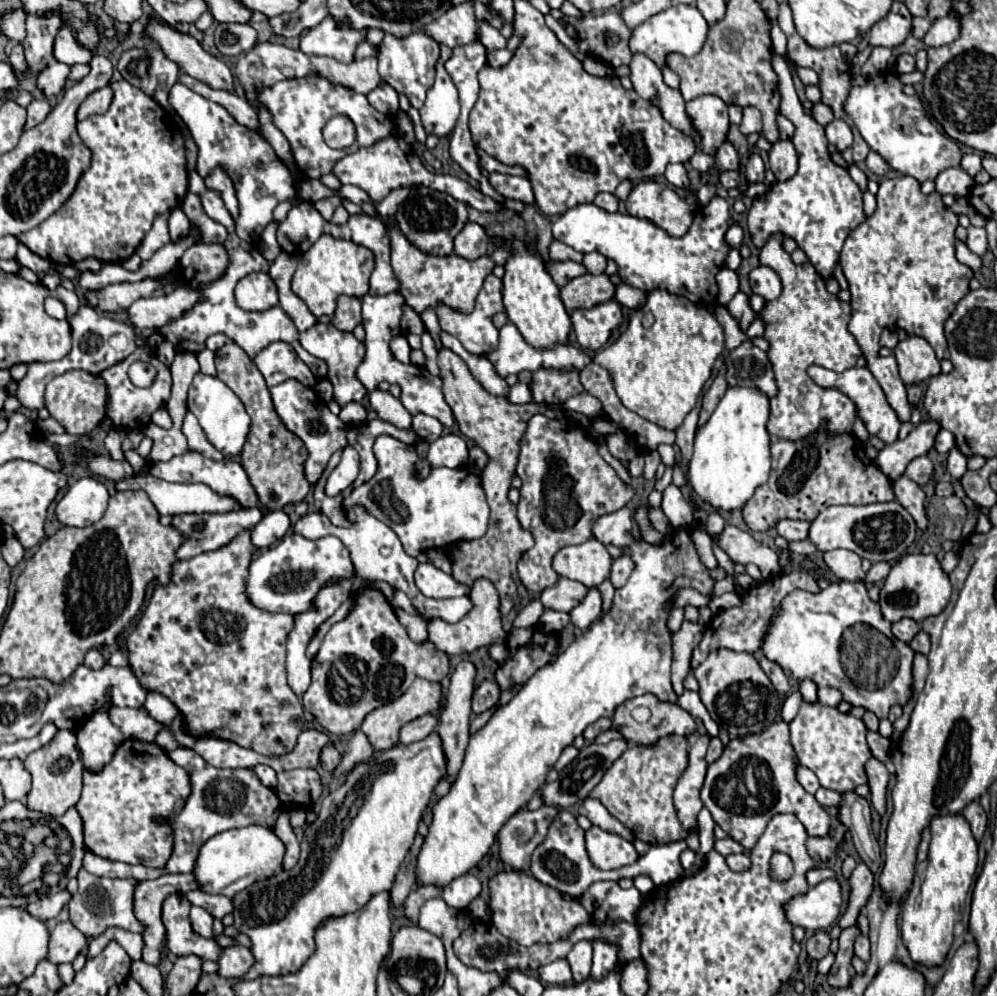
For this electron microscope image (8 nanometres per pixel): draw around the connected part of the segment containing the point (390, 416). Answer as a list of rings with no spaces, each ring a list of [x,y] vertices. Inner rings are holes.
[[[373,390],[369,392],[369,402],[371,410],[375,410],[381,420],[391,422],[397,428],[411,428],[411,414],[405,410],[399,398],[383,390]]]

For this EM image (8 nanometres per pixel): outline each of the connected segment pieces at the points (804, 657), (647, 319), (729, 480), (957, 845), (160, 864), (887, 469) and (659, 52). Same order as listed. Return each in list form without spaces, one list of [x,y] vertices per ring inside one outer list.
[[[833,582],[819,594],[811,594],[805,590],[793,590],[791,594],[787,594],[781,602],[781,608],[777,610],[777,616],[773,616],[769,636],[765,636],[763,654],[769,660],[781,664],[781,668],[791,672],[797,680],[809,678],[819,688],[839,688],[845,702],[863,706],[877,718],[887,718],[891,706],[905,706],[913,696],[911,668],[915,652],[909,648],[909,644],[895,640],[895,636],[891,634],[891,622],[883,618],[879,604],[869,598],[863,582]]]
[[[653,290],[647,304],[633,312],[627,332],[613,346],[599,350],[593,360],[613,372],[617,396],[629,410],[675,432],[695,408],[721,352],[723,328],[707,308],[683,296]]]
[[[733,386],[717,404],[709,422],[697,428],[695,452],[689,462],[689,484],[695,498],[721,512],[743,508],[755,488],[765,484],[771,470],[771,434],[767,430],[769,396],[759,388]]]
[[[961,814],[935,816],[929,828],[931,846],[926,860],[917,863],[912,887],[902,902],[900,930],[913,962],[937,966],[943,964],[953,944],[953,928],[963,916],[965,898],[977,870],[977,842]]]
[[[127,738],[117,746],[109,764],[99,772],[85,768],[83,772],[83,794],[77,802],[77,810],[83,818],[85,846],[107,860],[119,860],[127,864],[145,864],[149,868],[165,868],[173,852],[173,820],[183,810],[187,798],[191,796],[191,778],[181,766],[177,766],[165,750],[155,742],[143,742],[137,738]]]
[[[935,420],[921,422],[917,428],[913,428],[909,432],[909,436],[905,440],[887,444],[875,458],[875,464],[881,468],[881,472],[885,472],[889,476],[889,480],[895,480],[897,476],[901,476],[905,472],[907,464],[913,458],[925,456],[933,448],[939,428],[941,428],[939,422],[935,422]]]
[[[679,4],[673,8],[667,8],[665,12],[659,12],[655,16],[651,16],[649,20],[645,20],[643,24],[639,24],[633,30],[631,36],[631,52],[643,52],[647,54],[657,66],[665,66],[667,56],[671,52],[683,54],[683,56],[695,56],[701,52],[701,48],[707,42],[707,32],[709,32],[709,24],[707,20],[701,16],[701,12],[695,6],[687,6],[687,4]]]

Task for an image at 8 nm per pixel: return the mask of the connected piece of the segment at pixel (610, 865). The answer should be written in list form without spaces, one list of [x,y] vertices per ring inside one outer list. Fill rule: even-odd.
[[[597,826],[585,832],[585,844],[591,862],[601,870],[613,870],[621,866],[635,864],[639,854],[631,842],[625,838],[605,832]]]

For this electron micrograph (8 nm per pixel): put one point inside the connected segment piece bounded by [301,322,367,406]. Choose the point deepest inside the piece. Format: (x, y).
(342, 352)

